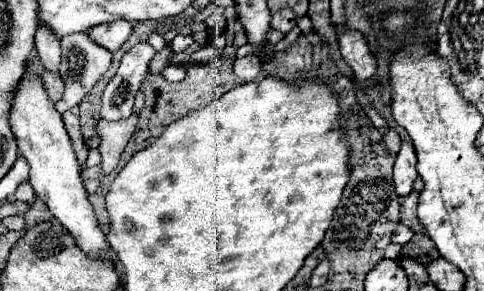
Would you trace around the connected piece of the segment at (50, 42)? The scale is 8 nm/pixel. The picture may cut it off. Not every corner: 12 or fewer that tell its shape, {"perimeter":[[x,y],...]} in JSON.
{"perimeter":[[37,20],[35,50],[43,66],[59,70],[59,36]]}

